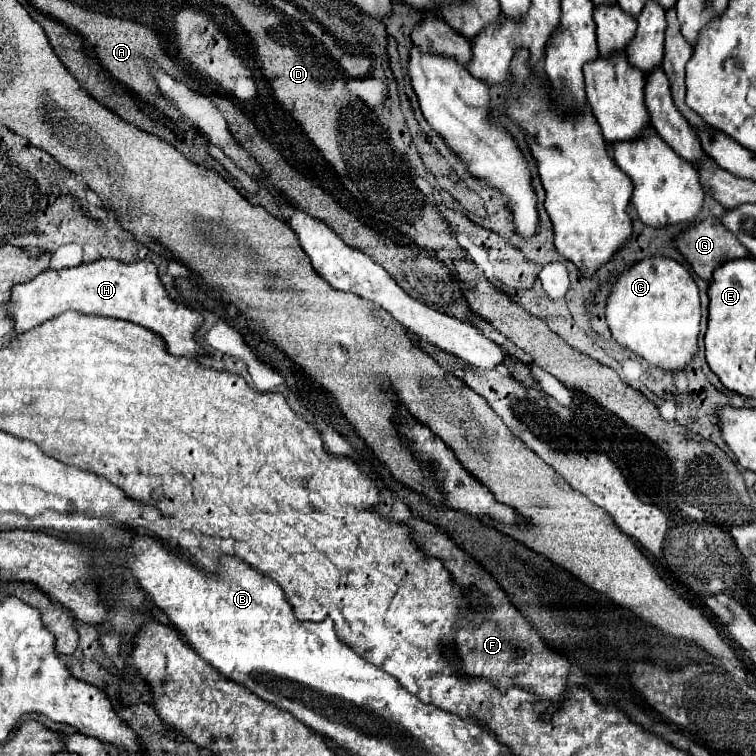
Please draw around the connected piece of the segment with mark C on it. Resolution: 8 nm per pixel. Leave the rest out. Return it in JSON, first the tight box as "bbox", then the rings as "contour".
{"bbox":[605,257,699,371],"contour":[[[649,257],[625,269],[607,297],[605,317],[619,345],[665,371],[683,371],[697,351],[699,289],[691,273],[675,259]]]}

